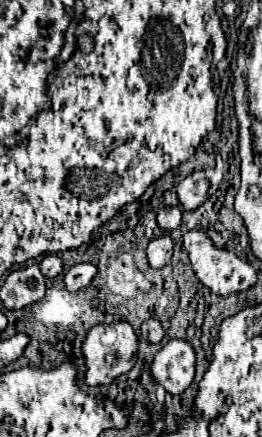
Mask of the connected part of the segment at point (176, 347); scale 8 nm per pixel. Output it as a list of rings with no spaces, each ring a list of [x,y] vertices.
[[[170,340],[150,366],[152,378],[170,394],[182,394],[194,380],[196,354],[186,340]]]

